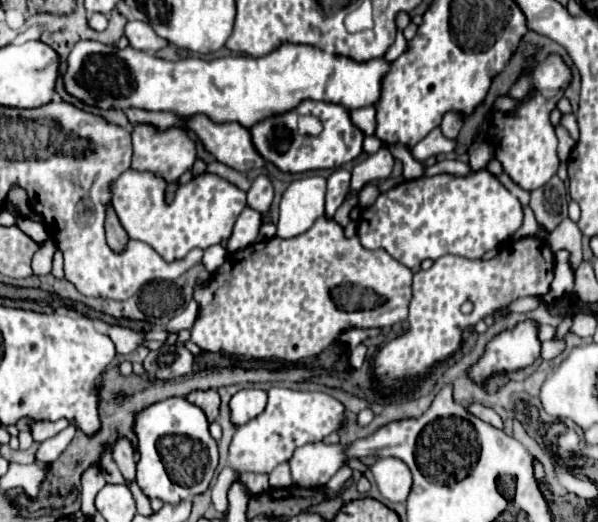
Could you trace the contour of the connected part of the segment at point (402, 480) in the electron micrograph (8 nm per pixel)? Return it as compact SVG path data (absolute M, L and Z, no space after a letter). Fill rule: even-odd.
M381 457L375 465L371 465L371 473L381 495L389 501L403 503L411 489L411 471L397 457Z

